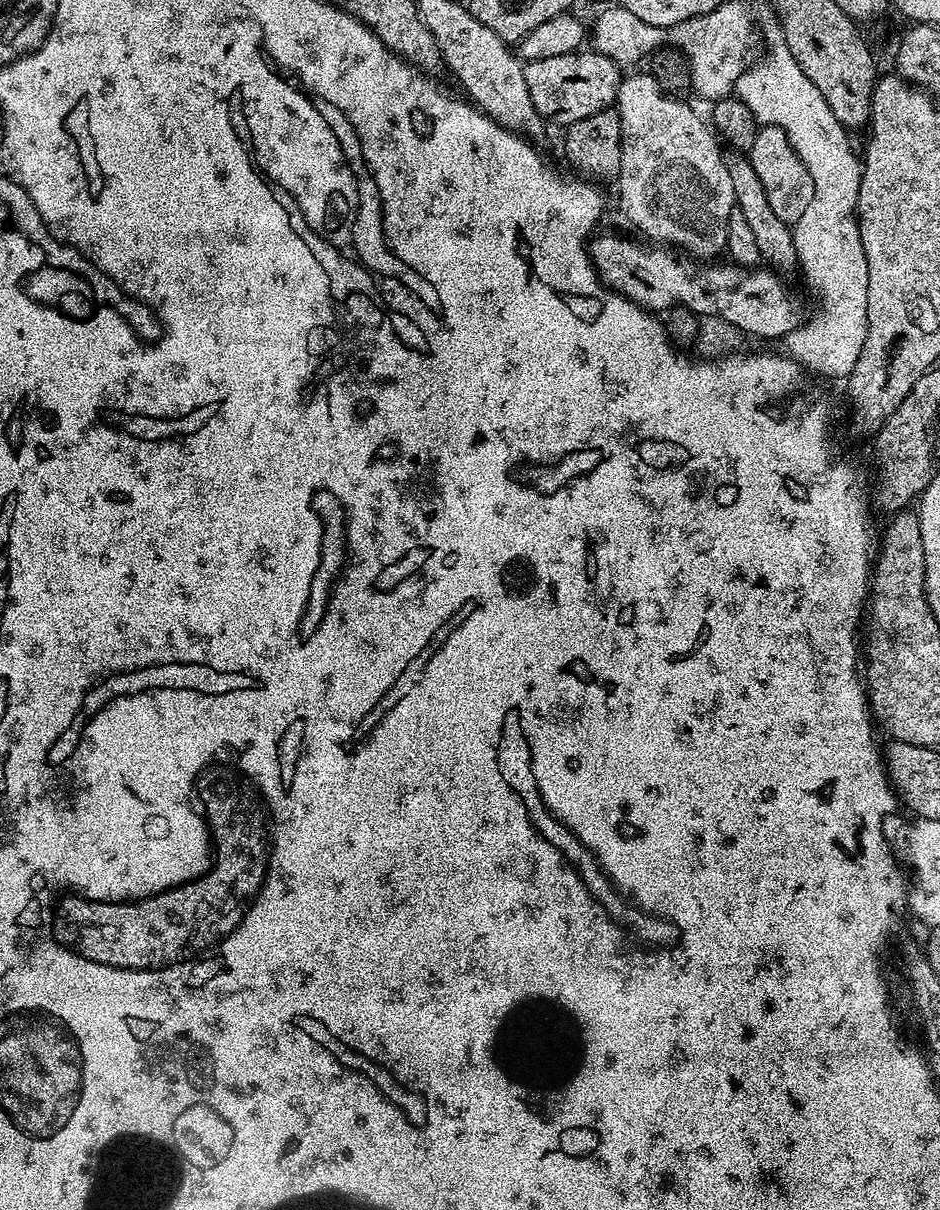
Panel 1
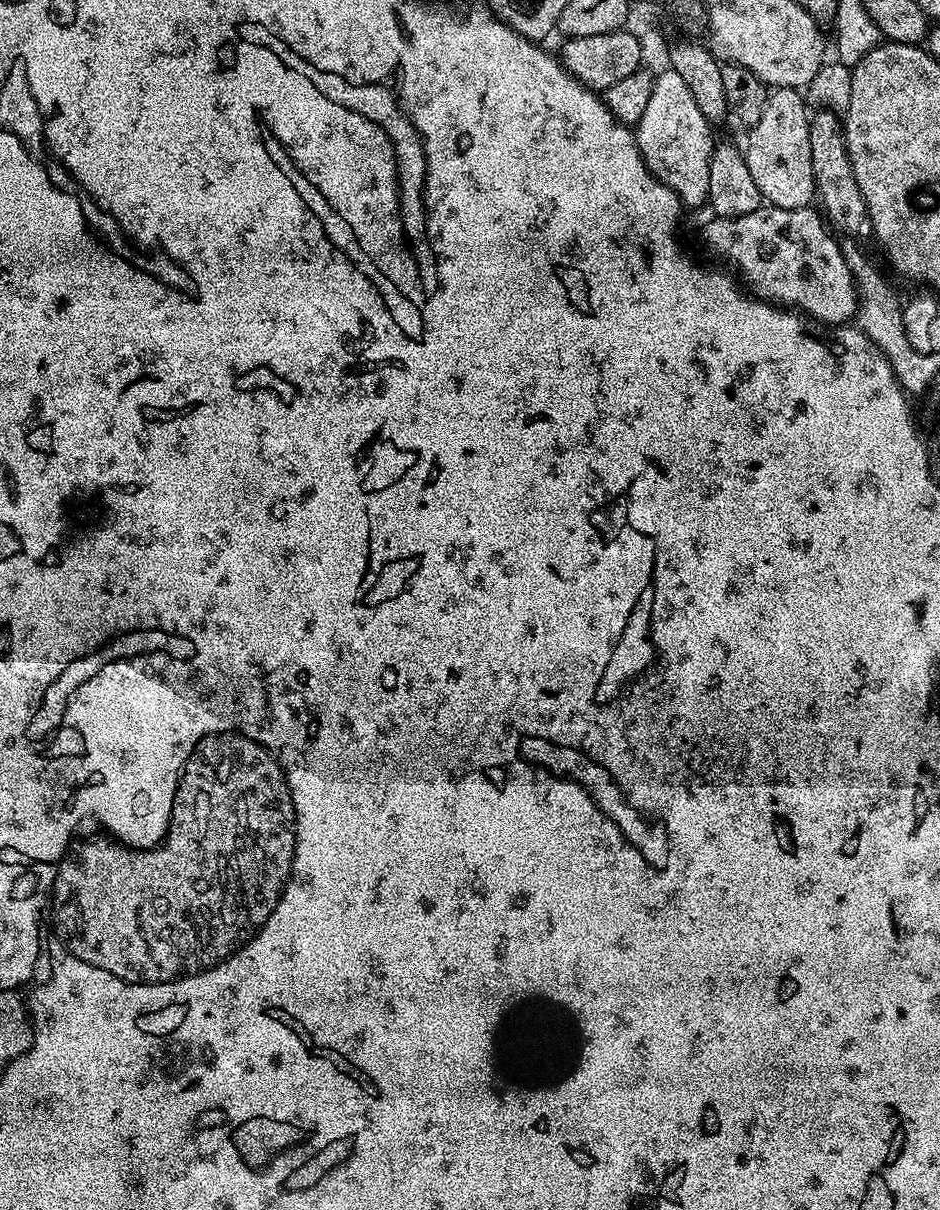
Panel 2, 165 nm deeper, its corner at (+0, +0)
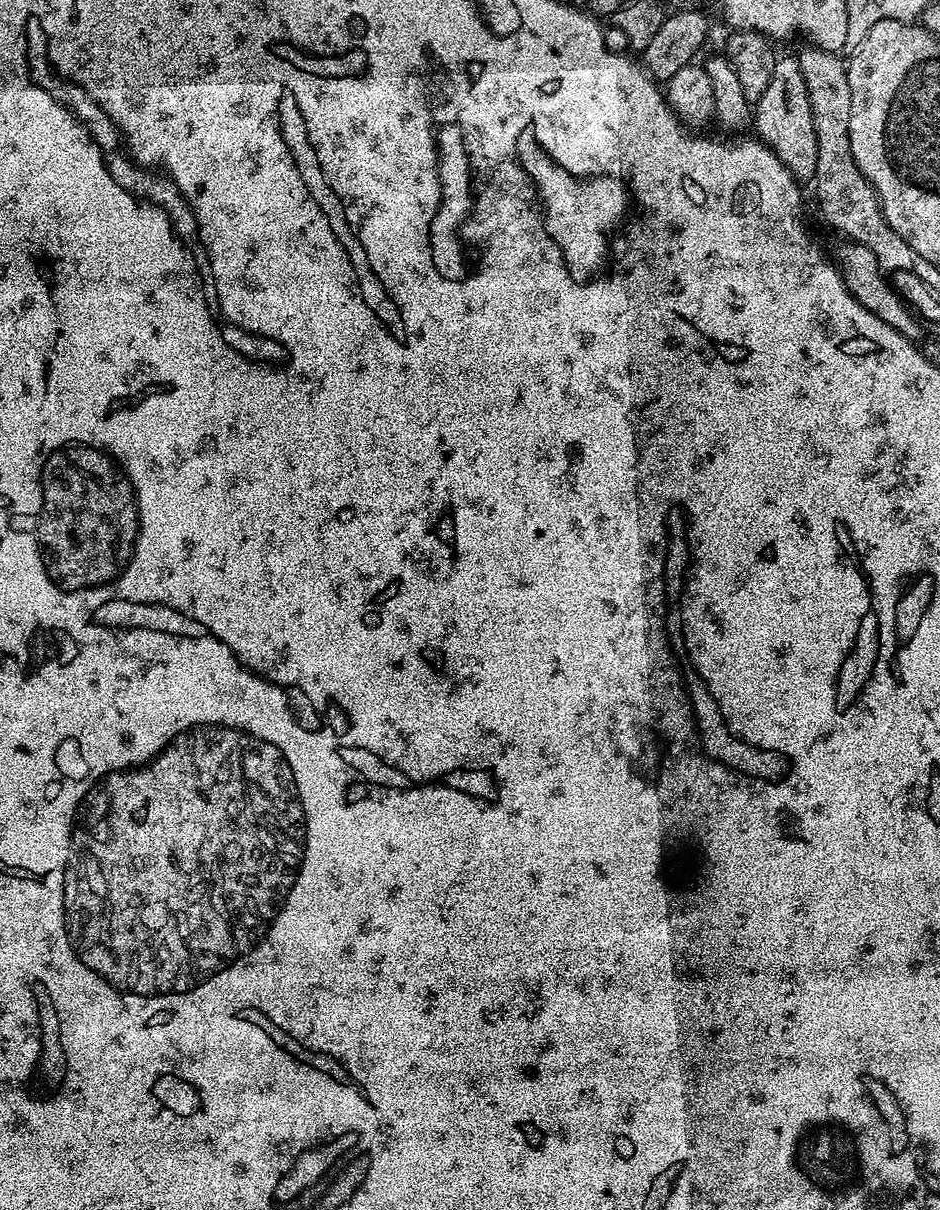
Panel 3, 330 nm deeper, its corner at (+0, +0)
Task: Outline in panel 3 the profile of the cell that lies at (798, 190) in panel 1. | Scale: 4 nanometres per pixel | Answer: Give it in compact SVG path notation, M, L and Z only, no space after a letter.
M781 55L774 66L774 74L770 74L770 83L762 98L754 104L754 129L760 143L772 149L772 153L780 159L782 166L790 170L790 174L801 182L811 181L818 166L818 138L814 134L814 114L810 114L810 98L806 94L806 78L802 78L799 59L795 55Z

